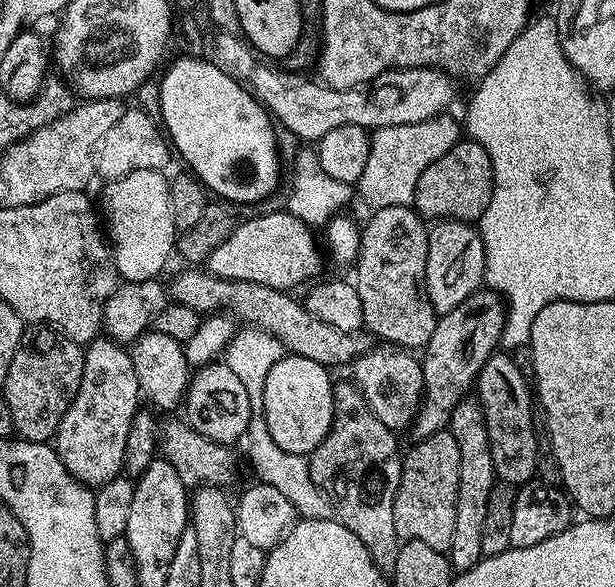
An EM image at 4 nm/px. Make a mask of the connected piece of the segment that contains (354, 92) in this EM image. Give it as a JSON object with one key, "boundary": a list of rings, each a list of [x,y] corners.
{"boundary":[[[258,65],[253,71],[251,90],[258,102],[269,111],[278,123],[281,122],[297,138],[306,138],[306,143],[316,143],[327,132],[344,126],[362,126],[370,132],[389,125],[419,124],[420,121],[431,120],[437,114],[446,113],[450,109],[449,101],[453,98],[454,79],[443,70],[435,70],[431,66],[408,66],[402,70],[385,70],[373,81],[355,88],[336,90],[320,81],[307,78],[304,73],[289,73],[282,68],[272,70],[269,66]]]}

